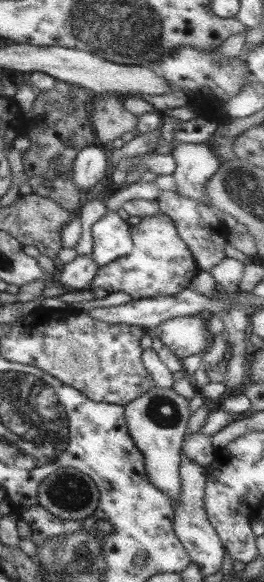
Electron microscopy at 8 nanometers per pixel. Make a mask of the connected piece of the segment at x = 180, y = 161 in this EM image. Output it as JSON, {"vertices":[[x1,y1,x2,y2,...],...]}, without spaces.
{"vertices":[[179,143,171,150,172,158,175,162,175,169,172,178,176,182,176,193,184,198,192,198,196,202,204,203,215,215,215,218,228,230,236,225,236,220,231,218,226,212,221,212,218,207,214,207,208,202,208,197,204,195,204,185,206,180,216,172,219,161,216,153,206,143,190,144]]}

